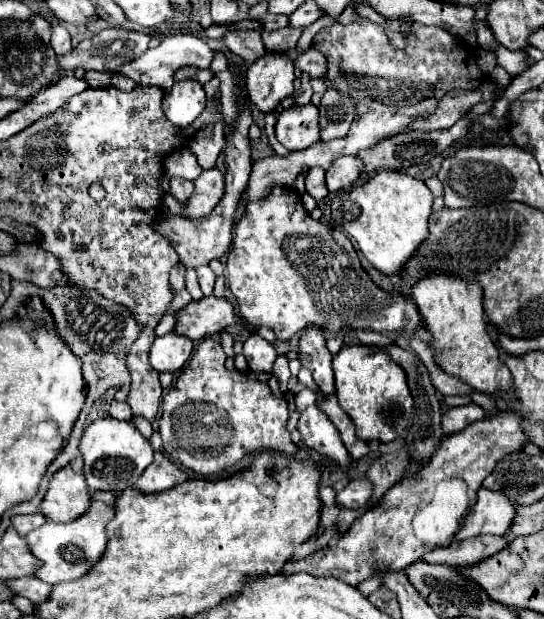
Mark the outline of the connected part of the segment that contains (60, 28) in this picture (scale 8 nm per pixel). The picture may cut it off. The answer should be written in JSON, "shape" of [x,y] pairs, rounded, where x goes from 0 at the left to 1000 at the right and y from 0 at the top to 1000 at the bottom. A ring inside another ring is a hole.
{"shape":[[[99,40],[96,44],[96,79],[103,82],[103,89],[125,89],[132,82],[129,53],[118,40]]]}

